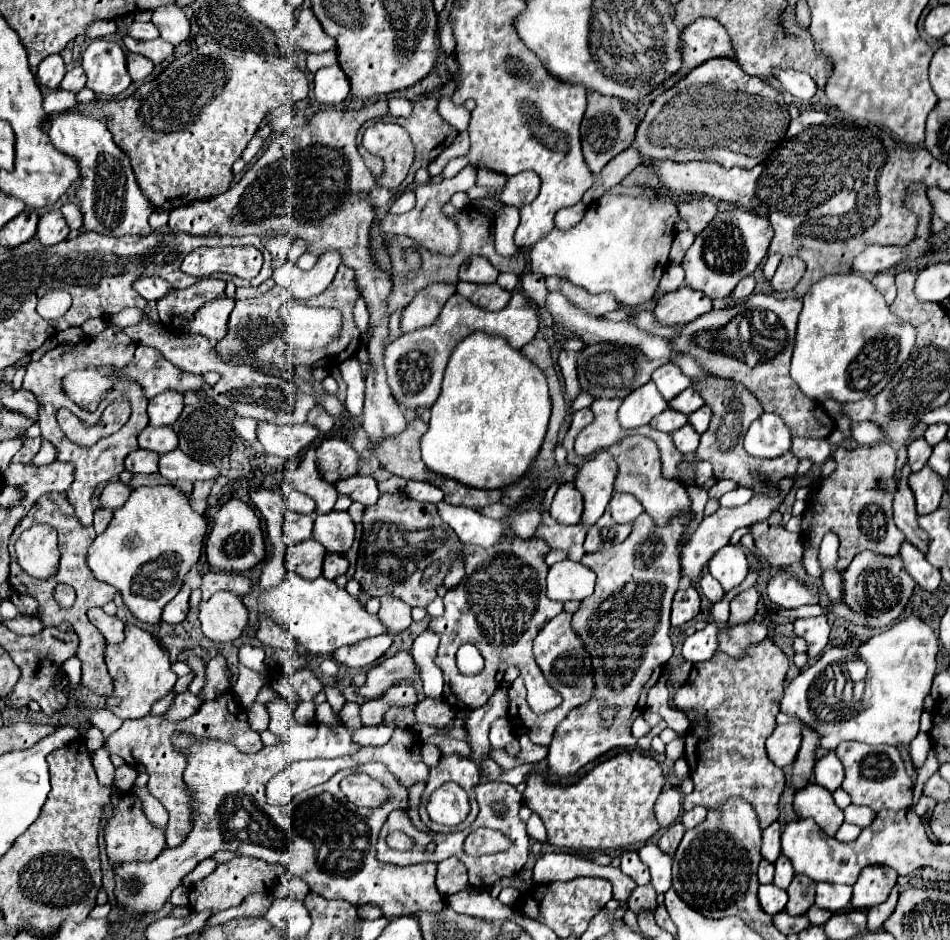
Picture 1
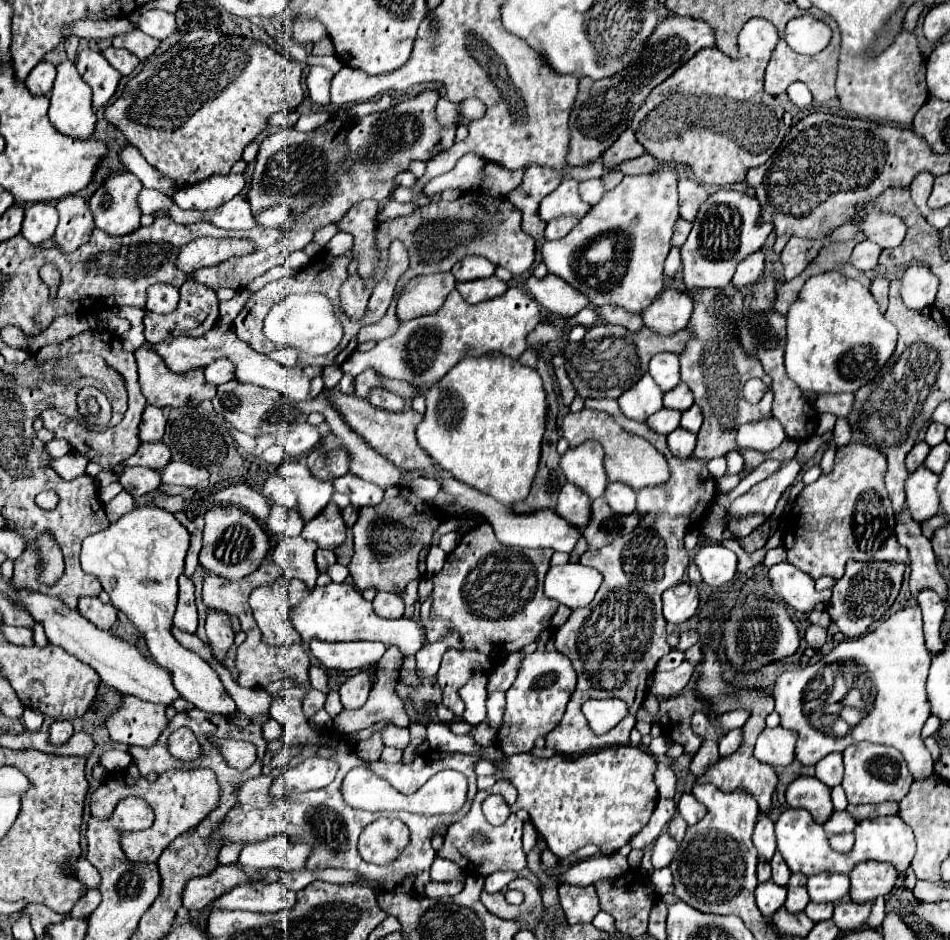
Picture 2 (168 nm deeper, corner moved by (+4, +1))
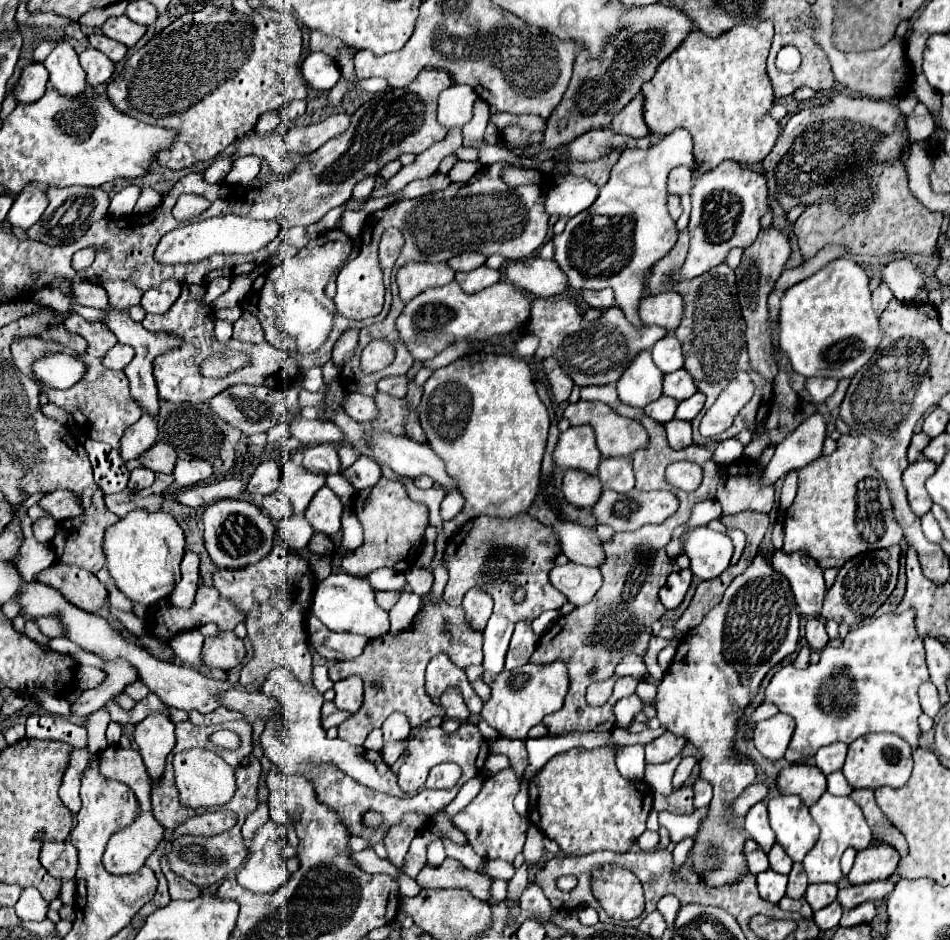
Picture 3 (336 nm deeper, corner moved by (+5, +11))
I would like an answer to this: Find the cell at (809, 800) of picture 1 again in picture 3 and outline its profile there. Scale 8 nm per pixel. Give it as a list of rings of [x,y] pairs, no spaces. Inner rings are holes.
[[[793,764],[779,772],[777,788],[781,794],[797,794],[805,806],[813,806],[825,794],[827,780],[817,766]]]

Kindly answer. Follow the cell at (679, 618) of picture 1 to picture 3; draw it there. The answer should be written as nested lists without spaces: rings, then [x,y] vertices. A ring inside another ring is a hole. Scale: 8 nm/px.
[[[679,570],[679,572],[669,574],[667,584],[659,592],[661,602],[665,604],[667,610],[673,610],[683,602],[685,594],[689,590],[689,584],[691,584],[691,576],[693,576],[691,570]]]

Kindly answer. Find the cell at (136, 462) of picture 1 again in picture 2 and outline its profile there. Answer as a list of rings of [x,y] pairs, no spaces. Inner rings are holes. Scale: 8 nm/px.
[[[134,466],[124,470],[124,474],[120,476],[120,484],[128,494],[132,494],[132,498],[138,498],[148,492],[154,492],[160,486],[160,474],[150,468]]]

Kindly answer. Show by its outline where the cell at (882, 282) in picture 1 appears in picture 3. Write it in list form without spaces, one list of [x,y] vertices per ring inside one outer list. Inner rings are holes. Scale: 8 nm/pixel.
[[[881,282],[881,284],[875,288],[875,292],[873,292],[873,308],[875,308],[875,312],[881,314],[881,312],[885,310],[885,306],[889,304],[891,298],[893,298],[893,294],[891,294],[889,286],[887,286],[885,282]]]

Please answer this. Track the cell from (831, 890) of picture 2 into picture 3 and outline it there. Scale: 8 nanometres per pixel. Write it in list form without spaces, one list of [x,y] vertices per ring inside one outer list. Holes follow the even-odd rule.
[[[825,792],[819,798],[819,802],[809,808],[809,814],[815,820],[815,824],[821,828],[817,844],[803,860],[803,868],[809,876],[809,884],[823,884],[823,882],[837,884],[843,878],[841,866],[839,866],[839,858],[841,858],[843,850],[847,846],[855,846],[857,850],[867,848],[869,840],[871,840],[871,828],[865,822],[861,808],[849,796],[833,796],[829,792]]]

